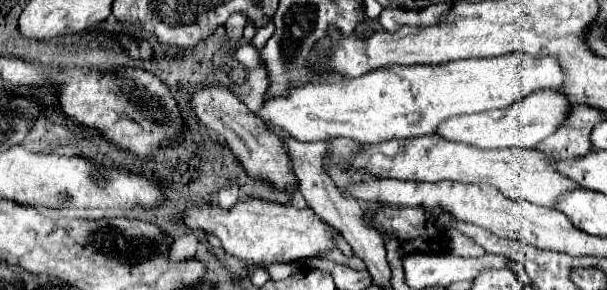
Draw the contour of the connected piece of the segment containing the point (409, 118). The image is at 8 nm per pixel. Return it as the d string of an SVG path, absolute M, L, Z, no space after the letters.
M520 51L490 59L442 63L438 67L394 65L356 79L296 87L286 99L264 101L260 117L278 135L288 133L300 141L348 137L358 143L380 143L386 139L430 135L450 117L504 109L536 89L558 89L564 79L566 69L558 57L532 57Z

